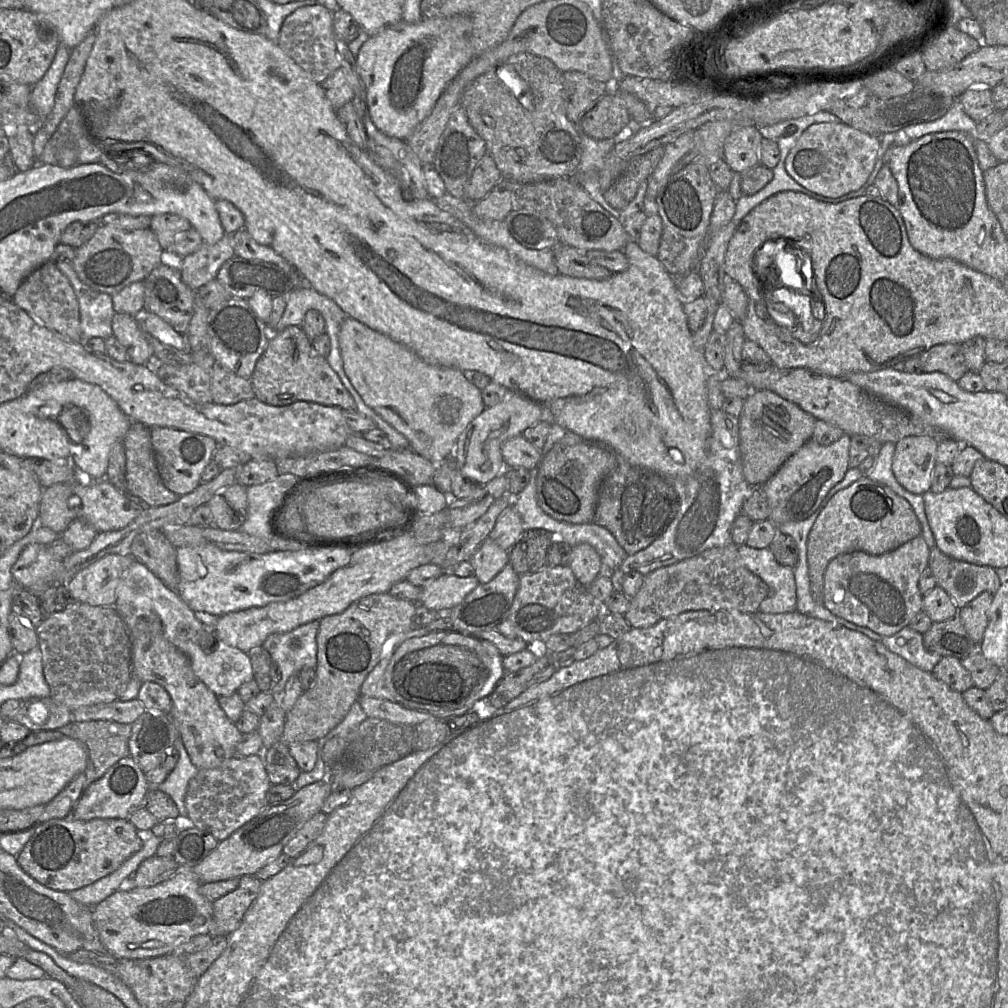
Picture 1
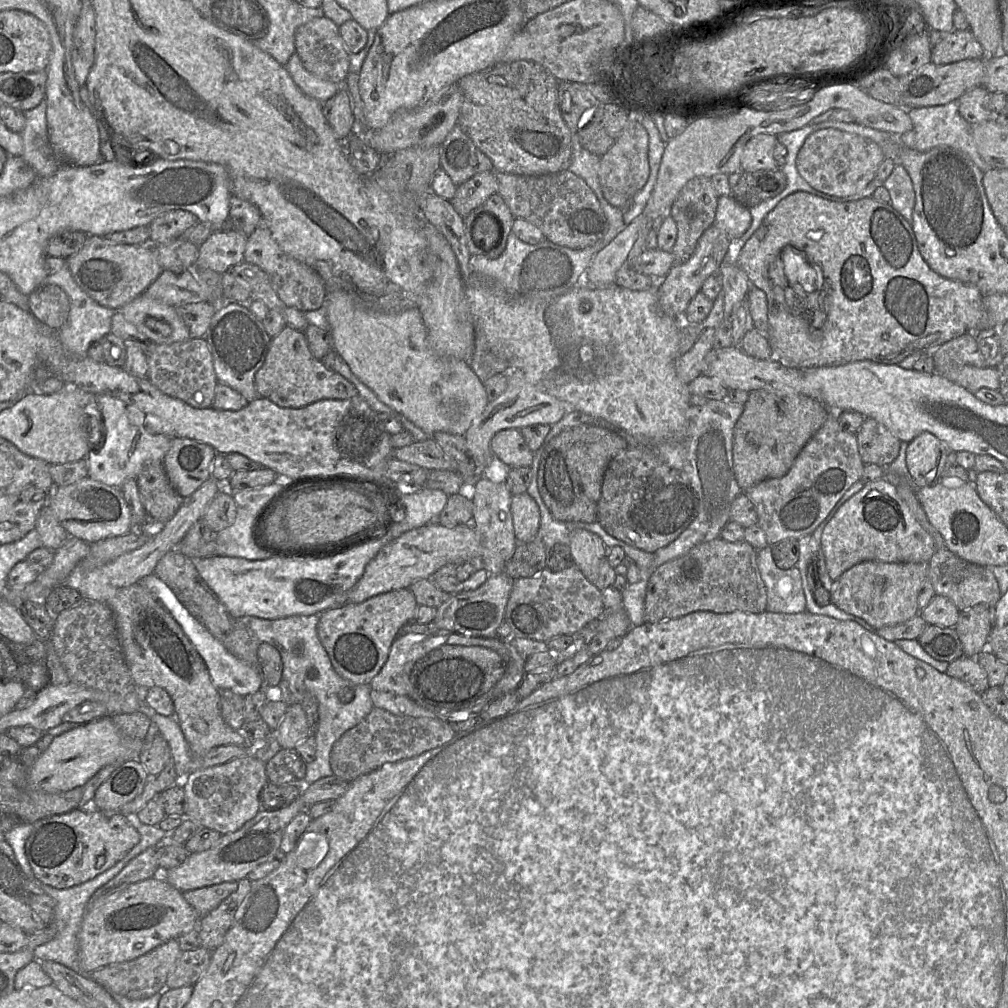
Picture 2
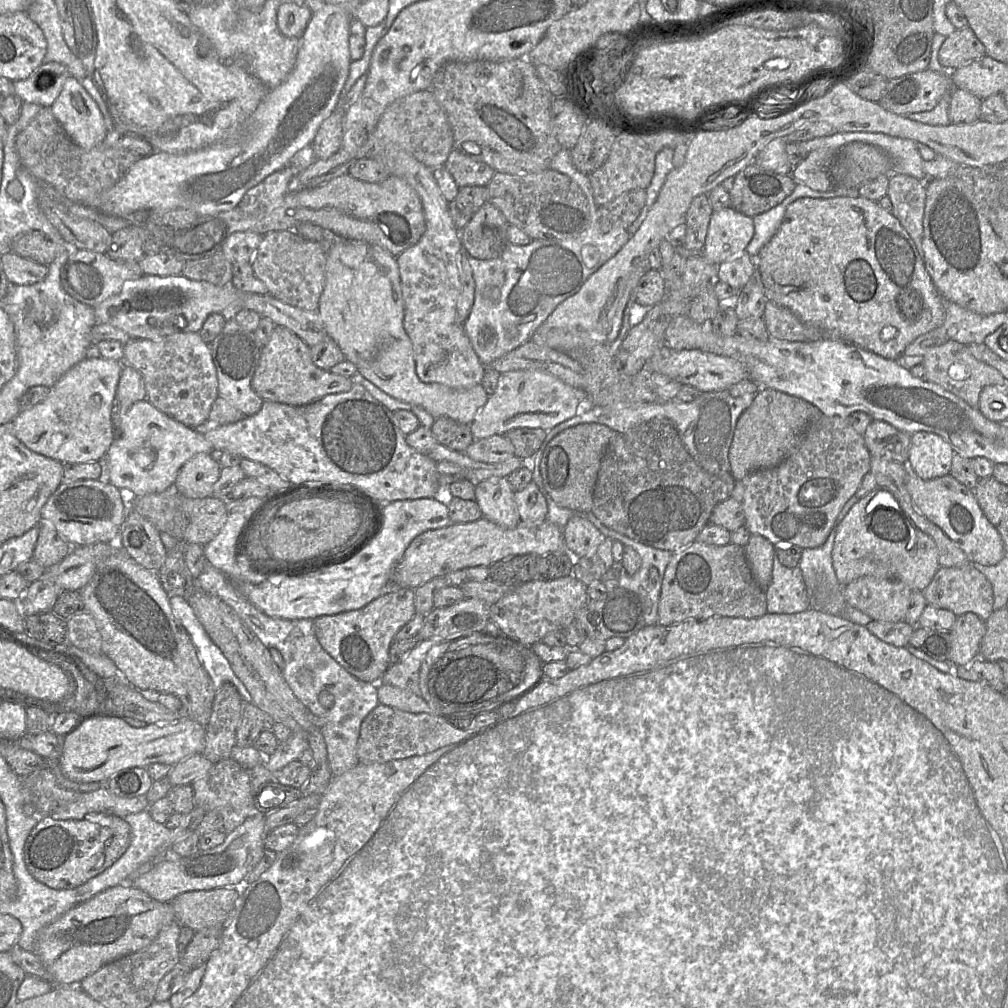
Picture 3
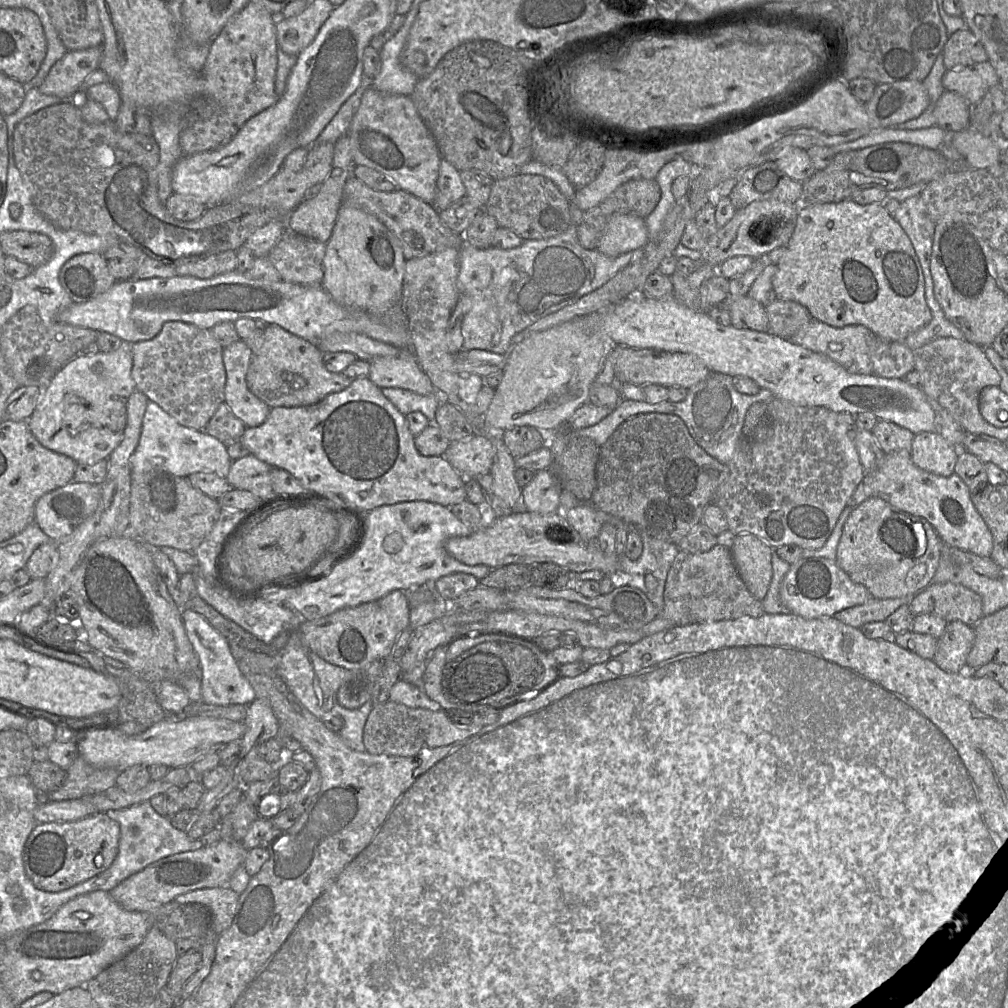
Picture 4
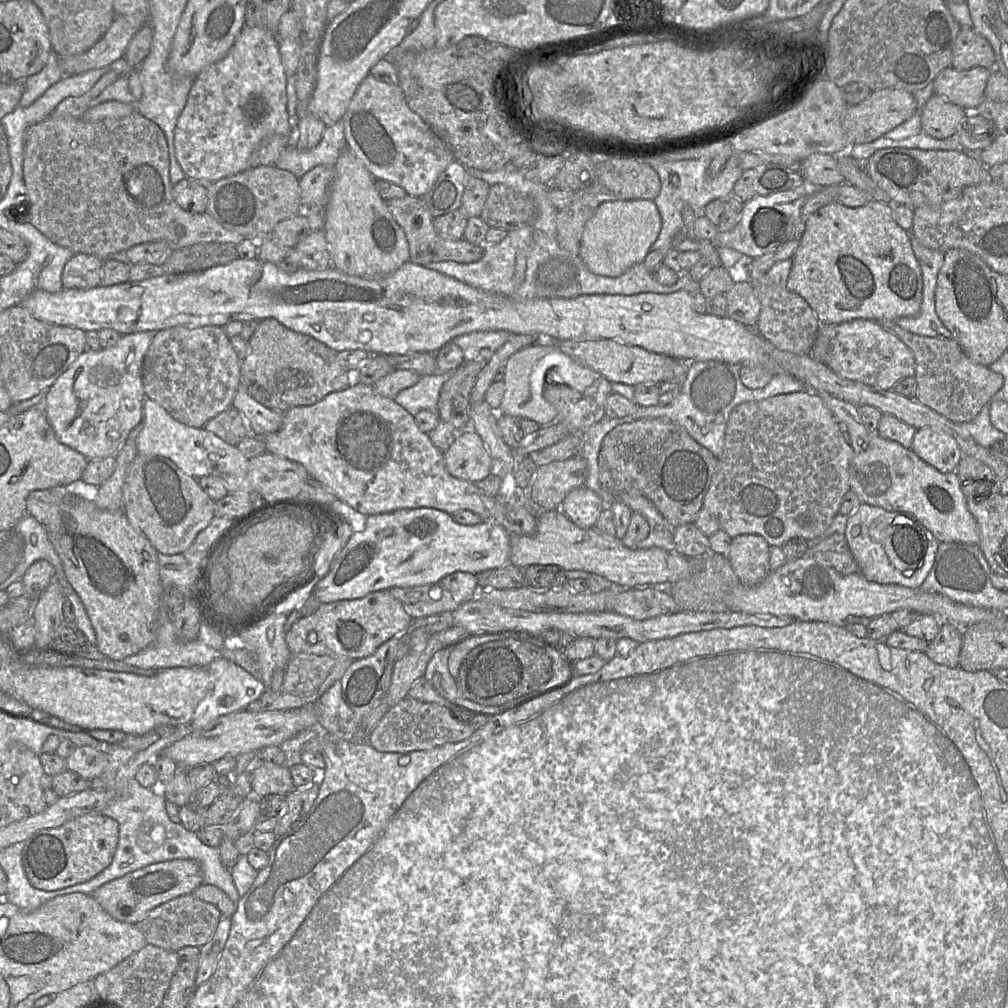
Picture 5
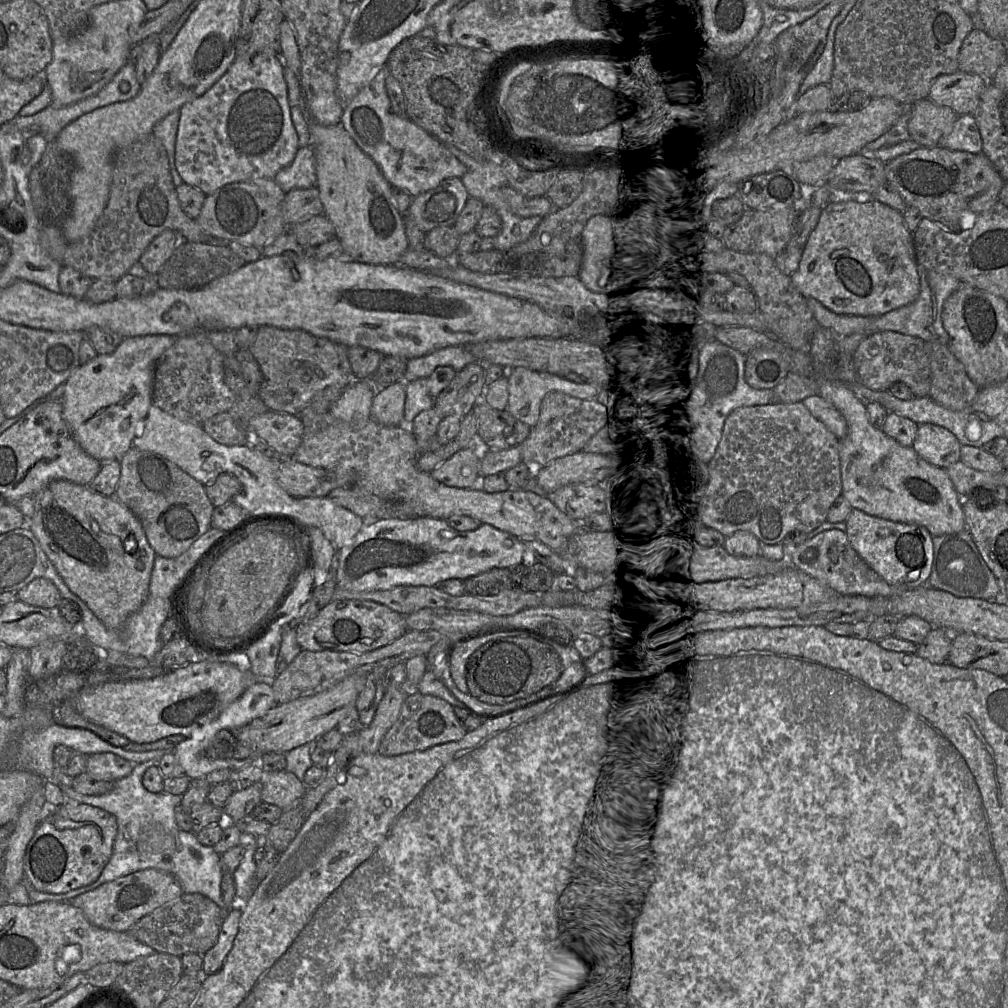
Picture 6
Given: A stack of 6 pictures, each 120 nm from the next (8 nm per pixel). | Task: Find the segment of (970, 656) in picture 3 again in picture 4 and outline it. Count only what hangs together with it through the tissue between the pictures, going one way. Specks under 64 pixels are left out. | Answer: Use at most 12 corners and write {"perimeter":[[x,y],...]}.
{"perimeter":[[948,622],[932,660],[947,672],[968,671],[973,626]]}

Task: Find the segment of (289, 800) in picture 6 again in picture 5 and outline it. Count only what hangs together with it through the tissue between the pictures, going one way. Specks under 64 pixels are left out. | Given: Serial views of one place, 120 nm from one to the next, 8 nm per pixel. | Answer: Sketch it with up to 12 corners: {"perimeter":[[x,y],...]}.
{"perimeter":[[256,763],[253,796],[287,796],[295,790],[290,770]]}

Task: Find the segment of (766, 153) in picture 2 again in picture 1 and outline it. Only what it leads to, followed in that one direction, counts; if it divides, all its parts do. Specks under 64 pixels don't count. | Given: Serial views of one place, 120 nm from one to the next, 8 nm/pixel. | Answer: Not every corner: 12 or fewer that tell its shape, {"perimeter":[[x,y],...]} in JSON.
{"perimeter":[[757,127],[739,128],[726,138],[722,158],[733,172],[759,164]]}

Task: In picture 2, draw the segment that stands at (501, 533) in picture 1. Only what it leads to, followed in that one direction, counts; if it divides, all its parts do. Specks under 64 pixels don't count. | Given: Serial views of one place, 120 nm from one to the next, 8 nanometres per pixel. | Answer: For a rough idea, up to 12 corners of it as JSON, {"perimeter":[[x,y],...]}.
{"perimeter":[[526,492],[513,495],[510,510],[517,542],[533,539],[540,511]]}

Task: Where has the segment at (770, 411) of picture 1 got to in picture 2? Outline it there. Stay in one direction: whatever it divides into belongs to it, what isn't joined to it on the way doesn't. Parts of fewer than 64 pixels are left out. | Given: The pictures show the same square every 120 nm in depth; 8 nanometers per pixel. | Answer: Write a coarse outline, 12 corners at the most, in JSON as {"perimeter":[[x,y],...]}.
{"perimeter":[[749,392],[741,490],[784,476],[828,417],[803,394]]}

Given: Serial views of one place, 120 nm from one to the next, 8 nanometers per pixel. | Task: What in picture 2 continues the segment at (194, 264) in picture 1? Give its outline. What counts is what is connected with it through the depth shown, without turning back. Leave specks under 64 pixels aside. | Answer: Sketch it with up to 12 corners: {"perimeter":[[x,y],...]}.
{"perimeter":[[228,227],[199,247],[195,266],[224,274],[244,261],[247,239]]}

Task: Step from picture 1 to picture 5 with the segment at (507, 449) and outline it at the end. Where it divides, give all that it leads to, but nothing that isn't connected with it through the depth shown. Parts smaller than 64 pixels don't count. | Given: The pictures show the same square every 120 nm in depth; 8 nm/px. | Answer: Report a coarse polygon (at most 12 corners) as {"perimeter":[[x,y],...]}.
{"perimeter":[[472,429],[443,455],[447,471],[475,484],[493,459]]}

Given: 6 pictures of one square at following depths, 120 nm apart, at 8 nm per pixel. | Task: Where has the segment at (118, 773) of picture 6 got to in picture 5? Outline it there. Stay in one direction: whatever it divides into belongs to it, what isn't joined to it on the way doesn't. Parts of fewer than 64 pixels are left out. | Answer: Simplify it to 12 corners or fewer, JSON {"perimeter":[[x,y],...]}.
{"perimeter":[[76,747],[67,770],[97,778],[108,764],[106,750]]}

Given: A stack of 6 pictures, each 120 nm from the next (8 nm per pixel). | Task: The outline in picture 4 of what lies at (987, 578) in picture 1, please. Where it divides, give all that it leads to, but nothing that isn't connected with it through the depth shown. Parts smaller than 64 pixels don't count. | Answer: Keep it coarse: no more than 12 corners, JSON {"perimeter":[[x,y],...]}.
{"perimeter":[[952,582],[931,583],[910,598],[914,616],[932,614],[974,626],[982,599]]}

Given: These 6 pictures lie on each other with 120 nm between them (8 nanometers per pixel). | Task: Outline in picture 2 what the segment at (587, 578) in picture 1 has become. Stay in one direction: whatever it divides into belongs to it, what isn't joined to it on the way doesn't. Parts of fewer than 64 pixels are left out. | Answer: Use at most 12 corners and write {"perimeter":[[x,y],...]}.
{"perimeter":[[573,531],[567,544],[574,566],[595,571],[607,558],[602,539]]}

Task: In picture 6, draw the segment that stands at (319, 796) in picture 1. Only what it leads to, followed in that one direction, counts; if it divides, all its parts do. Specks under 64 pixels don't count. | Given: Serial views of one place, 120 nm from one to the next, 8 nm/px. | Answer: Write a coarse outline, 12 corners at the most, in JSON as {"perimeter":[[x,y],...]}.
{"perimeter":[[148,868],[61,901],[97,927],[125,932],[182,894]]}

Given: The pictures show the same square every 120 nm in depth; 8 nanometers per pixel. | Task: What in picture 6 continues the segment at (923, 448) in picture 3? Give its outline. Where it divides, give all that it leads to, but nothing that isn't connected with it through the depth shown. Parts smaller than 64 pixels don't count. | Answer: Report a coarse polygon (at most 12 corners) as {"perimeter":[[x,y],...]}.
{"perimeter":[[918,425],[911,447],[942,469],[961,461],[959,440],[942,426]]}

